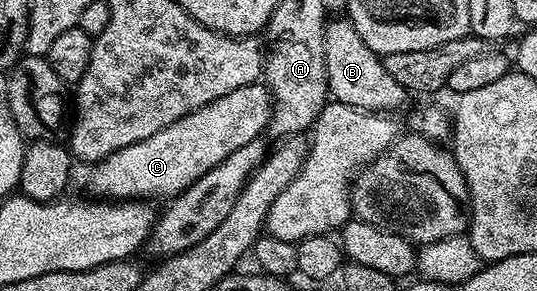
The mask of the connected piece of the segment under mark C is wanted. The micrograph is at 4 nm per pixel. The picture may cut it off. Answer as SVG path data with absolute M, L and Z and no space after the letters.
M266 85L242 86L221 100L210 102L197 112L161 128L129 148L113 152L91 170L92 195L103 200L170 200L182 190L188 190L205 172L225 160L237 148L260 137L271 125L271 91Z

